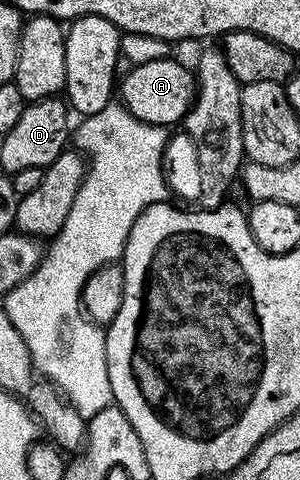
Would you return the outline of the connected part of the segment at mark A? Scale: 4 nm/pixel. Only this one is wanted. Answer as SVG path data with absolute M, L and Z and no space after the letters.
M174 58L164 60L152 60L142 64L132 65L129 73L122 75L119 80L120 103L135 118L139 118L148 124L180 125L193 104L193 98L197 95L195 76L189 72Z

